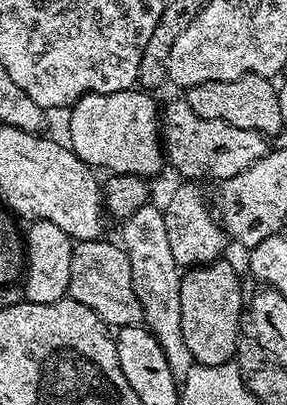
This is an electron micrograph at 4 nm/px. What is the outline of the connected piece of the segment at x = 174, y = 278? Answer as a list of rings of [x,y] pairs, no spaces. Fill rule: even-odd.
[[[148,203],[136,210],[132,218],[121,221],[120,247],[126,251],[128,266],[132,266],[132,290],[136,292],[136,298],[142,307],[145,327],[150,329],[156,342],[160,342],[160,350],[164,350],[164,358],[168,358],[168,366],[174,377],[185,378],[195,362],[188,352],[180,328],[180,286],[183,273],[176,258],[172,258],[172,250],[168,246],[162,208],[154,207],[153,203]]]

